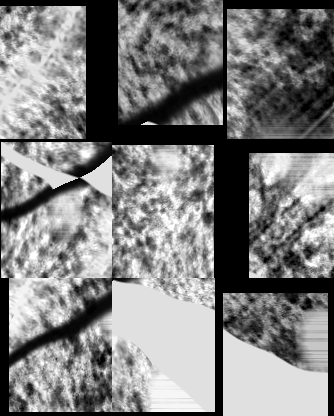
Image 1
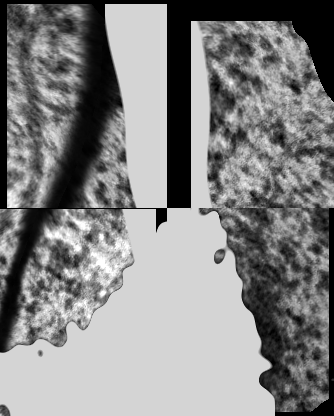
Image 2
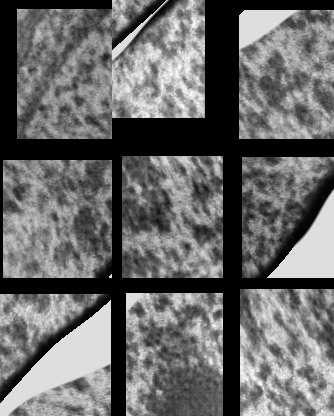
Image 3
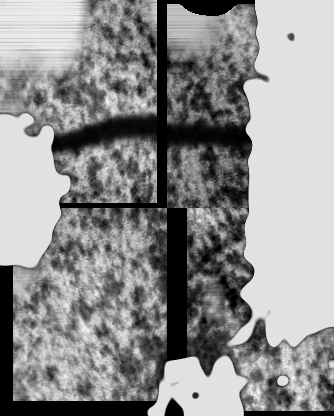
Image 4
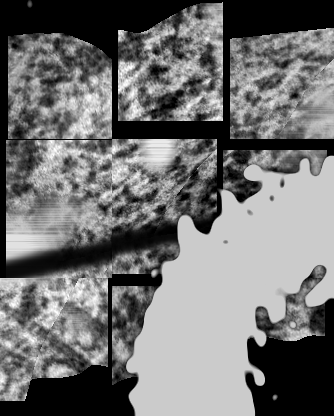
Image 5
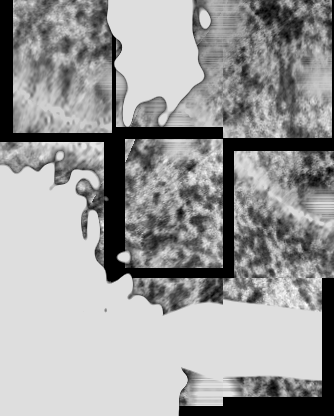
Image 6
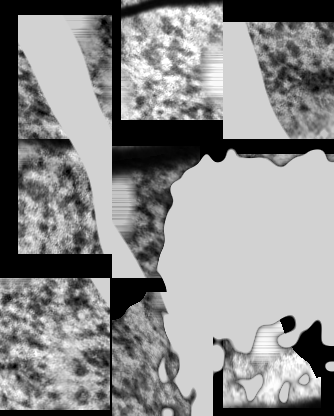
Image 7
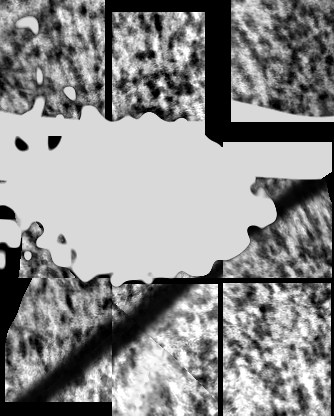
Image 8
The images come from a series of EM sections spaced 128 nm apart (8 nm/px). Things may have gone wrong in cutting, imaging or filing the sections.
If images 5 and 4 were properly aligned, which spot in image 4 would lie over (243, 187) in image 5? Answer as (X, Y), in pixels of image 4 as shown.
(213, 244)

